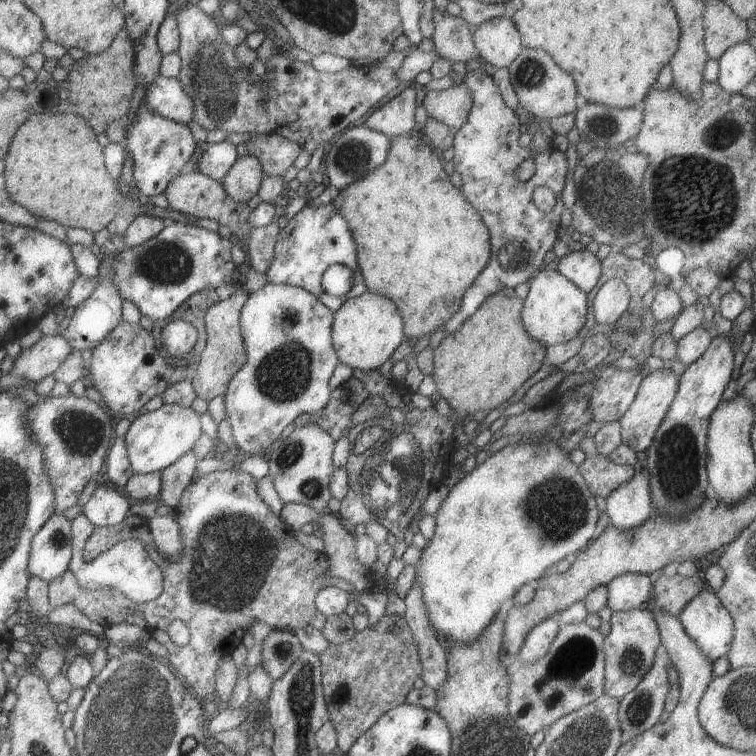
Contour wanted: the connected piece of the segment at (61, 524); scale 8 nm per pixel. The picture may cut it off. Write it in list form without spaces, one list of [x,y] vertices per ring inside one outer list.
[[[58,512],[34,540],[30,564],[33,577],[51,584],[71,570],[74,554],[74,522]]]

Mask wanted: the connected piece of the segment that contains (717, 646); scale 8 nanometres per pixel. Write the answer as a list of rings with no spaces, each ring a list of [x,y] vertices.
[[[703,590],[678,618],[686,635],[712,663],[730,651],[733,619],[714,591]]]

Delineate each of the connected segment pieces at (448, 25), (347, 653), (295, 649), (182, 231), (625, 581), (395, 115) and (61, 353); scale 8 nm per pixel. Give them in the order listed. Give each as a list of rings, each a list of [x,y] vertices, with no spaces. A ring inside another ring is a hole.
[[[435,10],[437,32],[433,40],[442,57],[454,63],[468,63],[478,54],[475,31],[462,17],[452,16],[447,11]]]
[[[406,614],[382,617],[375,625],[344,645],[332,643],[321,654],[325,671],[325,694],[329,700],[331,720],[339,733],[339,747],[348,754],[386,714],[408,703],[408,696],[416,689],[418,678],[423,677],[425,666],[419,641],[416,639]]]
[[[275,629],[263,647],[263,666],[275,682],[289,674],[305,652],[294,631],[281,629]]]
[[[170,222],[170,225],[153,240],[137,248],[125,247],[121,254],[117,254],[113,263],[113,270],[116,274],[115,282],[122,292],[123,298],[134,300],[135,304],[139,304],[143,315],[149,315],[152,320],[166,322],[196,294],[207,289],[220,288],[237,279],[240,274],[239,265],[233,258],[234,248],[234,242],[226,240],[218,231],[206,230],[206,228],[187,223]]]
[[[623,573],[607,585],[608,607],[614,611],[626,611],[644,607],[651,601],[653,583],[648,575]]]
[[[418,86],[406,89],[400,96],[382,106],[372,114],[366,125],[392,137],[419,132],[420,126],[416,123],[416,110],[419,106],[416,104],[418,104]]]
[[[62,334],[45,336],[34,349],[22,350],[11,373],[18,373],[24,380],[38,383],[50,375],[56,376],[64,362],[75,352],[70,340]]]

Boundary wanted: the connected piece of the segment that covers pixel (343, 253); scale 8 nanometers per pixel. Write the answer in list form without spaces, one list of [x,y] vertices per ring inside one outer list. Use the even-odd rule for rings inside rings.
[[[331,200],[318,208],[308,206],[299,212],[288,226],[281,230],[277,241],[277,258],[268,272],[269,281],[282,285],[297,285],[316,294],[334,313],[338,313],[351,299],[362,297],[370,290],[362,269],[358,242],[349,219]],[[335,265],[347,265],[355,271],[356,285],[353,292],[340,297],[324,289],[326,272]]]

